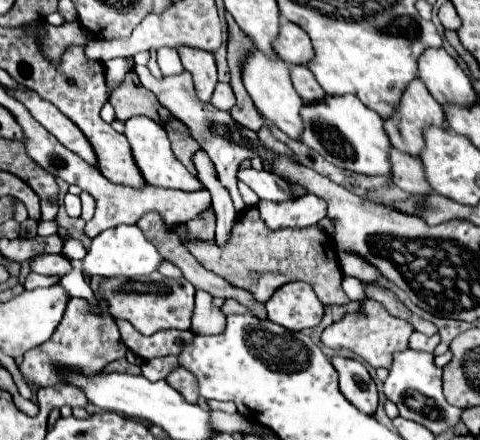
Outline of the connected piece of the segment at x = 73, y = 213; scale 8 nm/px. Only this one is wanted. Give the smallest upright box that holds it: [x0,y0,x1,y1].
[64,195,80,217]

